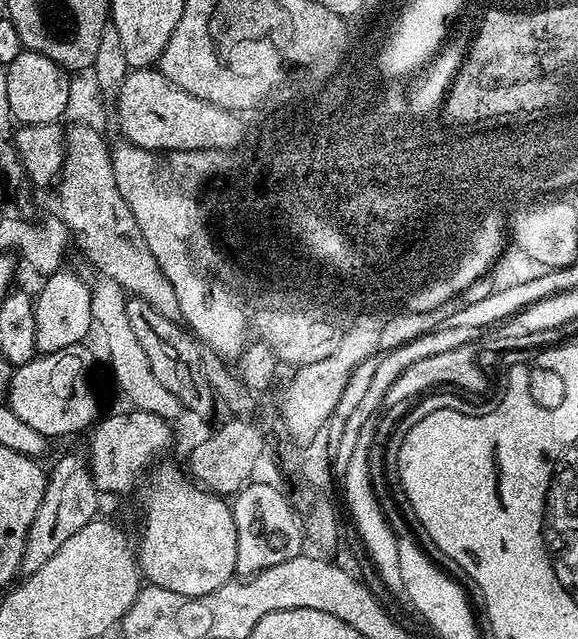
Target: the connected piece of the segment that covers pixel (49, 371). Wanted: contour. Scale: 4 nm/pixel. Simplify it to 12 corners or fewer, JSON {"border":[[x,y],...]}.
{"border":[[84,346],[13,371],[6,402],[49,438],[101,412]]}

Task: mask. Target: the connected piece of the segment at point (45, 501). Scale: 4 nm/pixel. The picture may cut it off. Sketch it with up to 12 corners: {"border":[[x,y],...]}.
{"border":[[87,463],[50,468],[20,572],[38,571],[82,526],[102,493]]}

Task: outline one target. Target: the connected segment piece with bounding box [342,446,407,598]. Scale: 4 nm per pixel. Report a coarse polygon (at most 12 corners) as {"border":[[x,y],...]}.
{"border":[[368,452],[342,481],[352,524],[390,595],[404,598],[400,538],[378,506]]}

